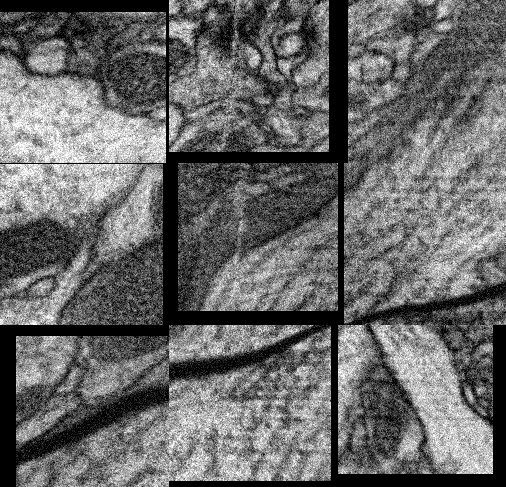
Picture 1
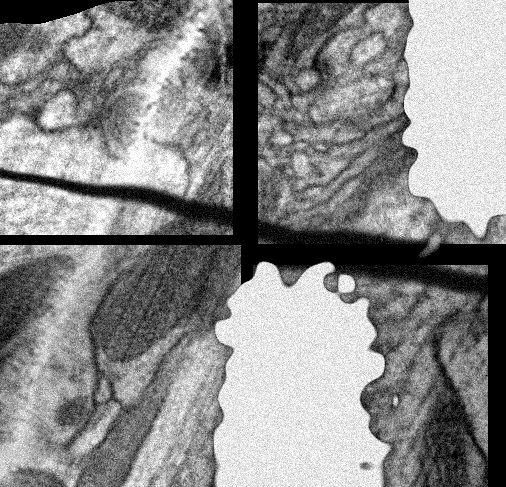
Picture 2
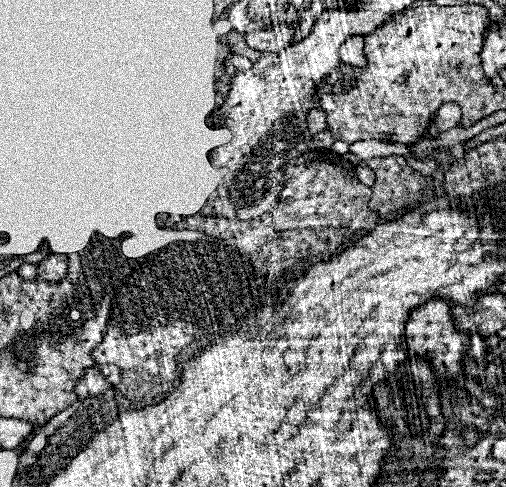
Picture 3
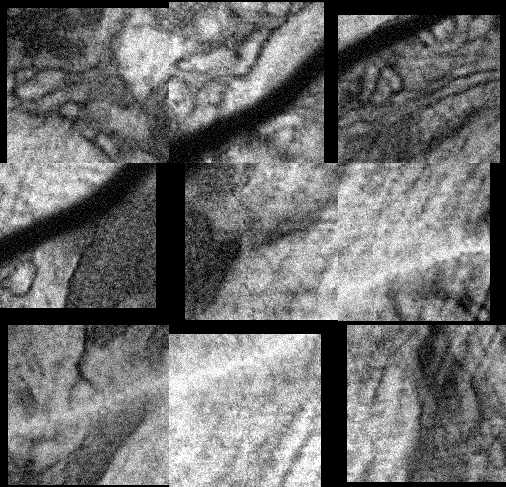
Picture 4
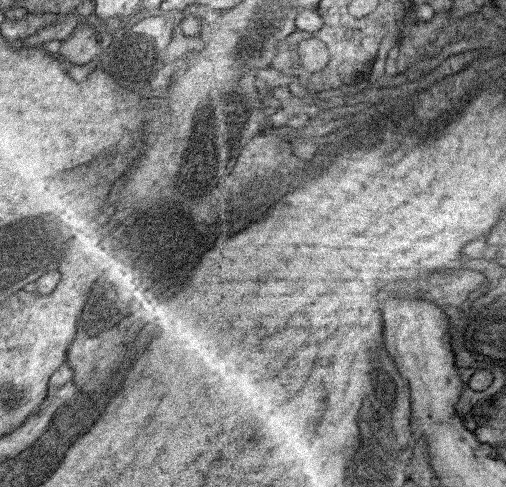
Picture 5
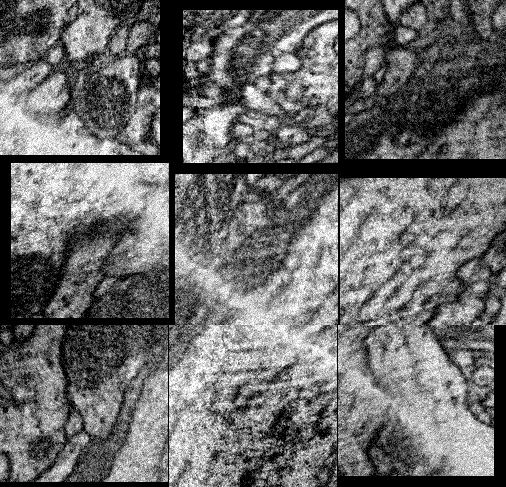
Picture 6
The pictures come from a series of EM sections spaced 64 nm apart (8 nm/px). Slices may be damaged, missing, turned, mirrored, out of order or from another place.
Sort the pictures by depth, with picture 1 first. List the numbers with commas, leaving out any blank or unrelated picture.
1, 2, 6, 5, 4, 3

